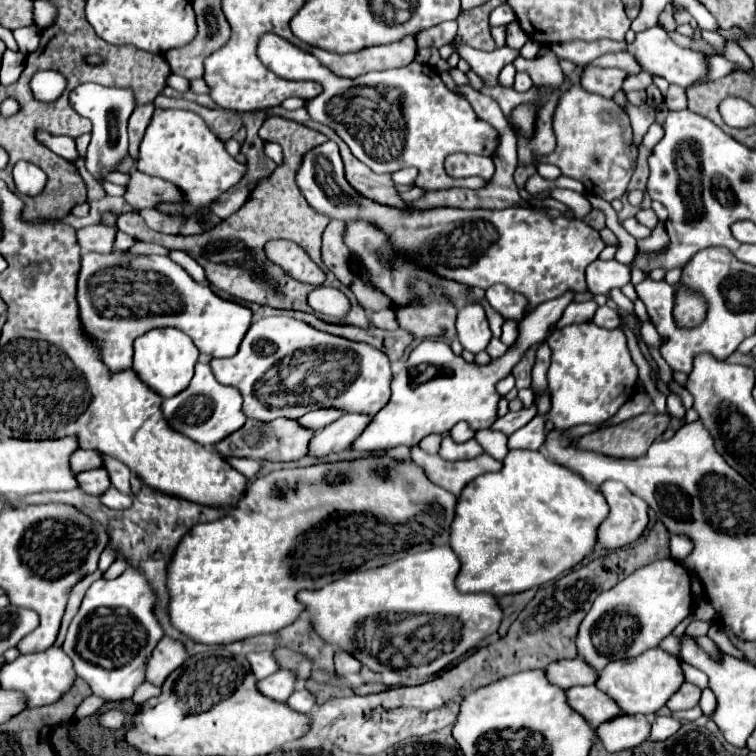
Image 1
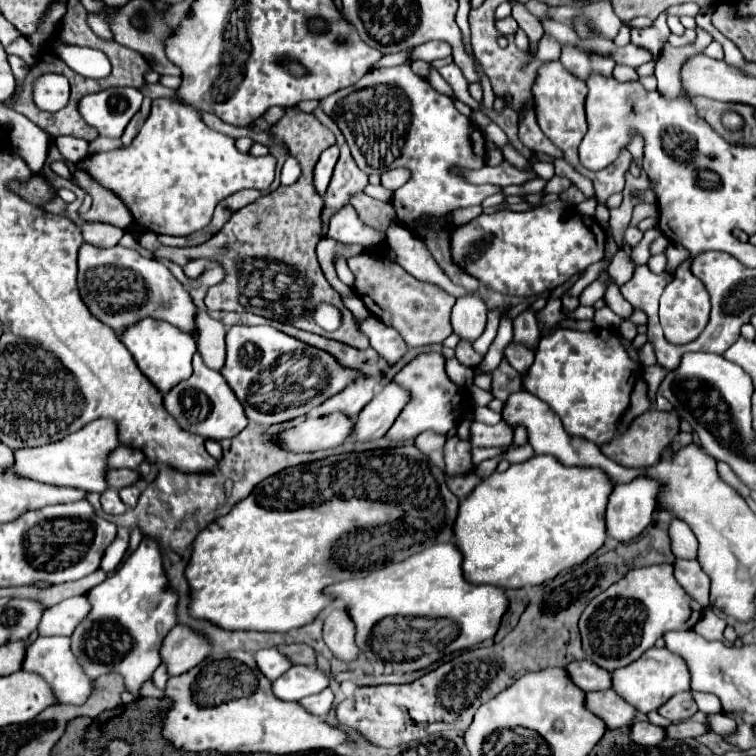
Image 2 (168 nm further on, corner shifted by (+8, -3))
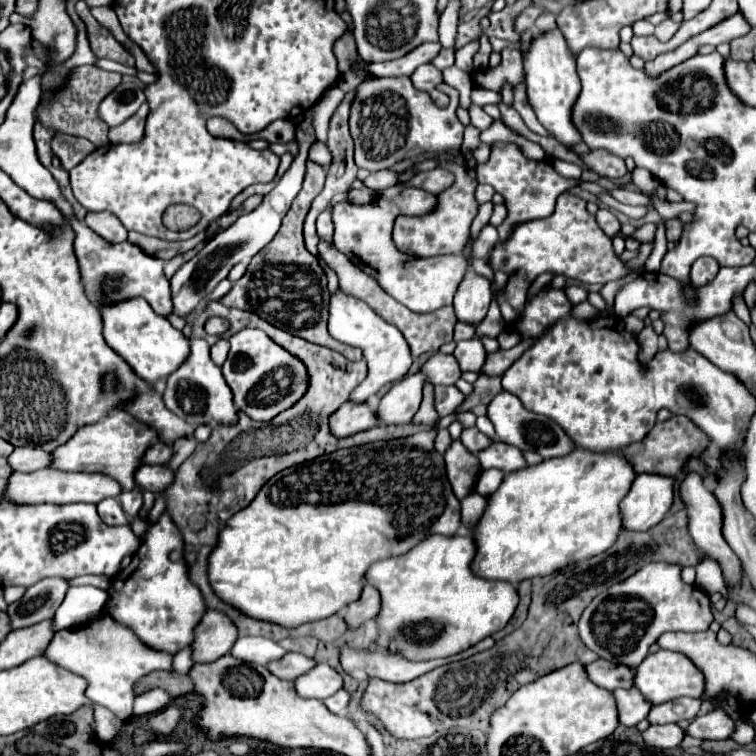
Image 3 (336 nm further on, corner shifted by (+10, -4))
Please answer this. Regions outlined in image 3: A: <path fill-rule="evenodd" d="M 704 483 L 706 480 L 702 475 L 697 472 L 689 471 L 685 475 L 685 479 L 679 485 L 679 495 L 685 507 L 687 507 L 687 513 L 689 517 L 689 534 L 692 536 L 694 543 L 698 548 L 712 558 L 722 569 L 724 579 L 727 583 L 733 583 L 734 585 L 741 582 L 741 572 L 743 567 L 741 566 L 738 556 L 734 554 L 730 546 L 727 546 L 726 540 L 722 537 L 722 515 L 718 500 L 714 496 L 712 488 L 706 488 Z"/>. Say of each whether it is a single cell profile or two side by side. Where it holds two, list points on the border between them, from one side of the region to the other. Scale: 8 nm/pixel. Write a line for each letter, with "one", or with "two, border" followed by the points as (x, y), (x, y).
A: one

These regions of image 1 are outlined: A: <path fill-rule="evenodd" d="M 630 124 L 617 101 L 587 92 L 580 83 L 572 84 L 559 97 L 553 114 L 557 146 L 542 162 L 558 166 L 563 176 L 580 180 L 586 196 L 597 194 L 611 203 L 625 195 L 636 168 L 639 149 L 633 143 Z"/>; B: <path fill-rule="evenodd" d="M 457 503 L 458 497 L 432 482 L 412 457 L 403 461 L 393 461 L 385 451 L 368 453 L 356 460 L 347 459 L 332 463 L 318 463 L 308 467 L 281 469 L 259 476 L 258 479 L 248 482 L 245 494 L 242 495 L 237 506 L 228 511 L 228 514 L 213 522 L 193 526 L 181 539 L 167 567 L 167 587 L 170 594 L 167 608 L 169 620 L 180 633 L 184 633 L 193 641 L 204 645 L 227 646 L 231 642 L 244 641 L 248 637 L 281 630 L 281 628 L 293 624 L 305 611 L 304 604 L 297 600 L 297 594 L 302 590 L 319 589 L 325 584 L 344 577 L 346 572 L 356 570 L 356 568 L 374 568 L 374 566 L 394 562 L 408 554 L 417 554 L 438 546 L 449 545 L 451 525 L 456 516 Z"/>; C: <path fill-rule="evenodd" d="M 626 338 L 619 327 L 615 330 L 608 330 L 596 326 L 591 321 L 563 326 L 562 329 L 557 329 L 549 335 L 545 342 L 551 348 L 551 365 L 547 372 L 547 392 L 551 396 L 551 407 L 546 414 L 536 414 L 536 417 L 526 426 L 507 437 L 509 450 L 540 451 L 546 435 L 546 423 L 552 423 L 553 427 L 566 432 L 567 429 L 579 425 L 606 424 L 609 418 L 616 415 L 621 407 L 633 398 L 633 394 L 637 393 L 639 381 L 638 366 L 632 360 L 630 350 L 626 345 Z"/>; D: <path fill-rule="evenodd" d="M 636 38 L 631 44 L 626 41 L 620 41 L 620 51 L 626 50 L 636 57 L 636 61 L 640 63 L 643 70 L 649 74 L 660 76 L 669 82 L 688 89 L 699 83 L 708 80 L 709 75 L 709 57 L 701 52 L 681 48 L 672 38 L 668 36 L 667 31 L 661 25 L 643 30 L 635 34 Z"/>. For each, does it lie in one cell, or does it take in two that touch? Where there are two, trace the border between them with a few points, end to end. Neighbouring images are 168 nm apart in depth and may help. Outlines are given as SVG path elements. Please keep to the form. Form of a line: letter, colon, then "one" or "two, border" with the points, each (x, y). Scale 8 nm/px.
A: one
B: one
C: one
D: one

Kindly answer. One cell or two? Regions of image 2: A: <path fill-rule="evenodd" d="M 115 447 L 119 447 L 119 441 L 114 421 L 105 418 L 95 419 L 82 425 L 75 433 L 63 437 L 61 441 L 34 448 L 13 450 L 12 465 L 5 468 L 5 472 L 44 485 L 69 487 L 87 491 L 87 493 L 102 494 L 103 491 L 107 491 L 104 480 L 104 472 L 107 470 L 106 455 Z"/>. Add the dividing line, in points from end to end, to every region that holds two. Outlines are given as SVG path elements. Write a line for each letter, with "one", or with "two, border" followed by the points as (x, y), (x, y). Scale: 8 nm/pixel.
A: one

